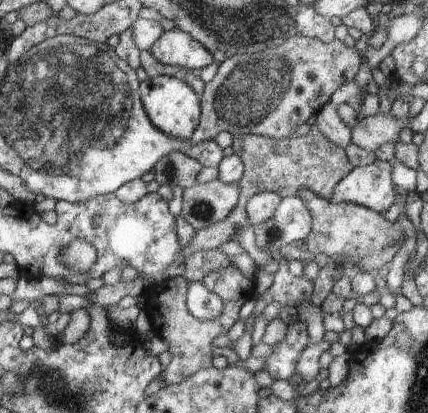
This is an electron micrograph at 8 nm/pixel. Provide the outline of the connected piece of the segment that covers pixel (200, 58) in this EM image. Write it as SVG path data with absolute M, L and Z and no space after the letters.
M177 27L164 30L148 49L159 62L177 65L194 73L209 66L214 59L202 43Z

